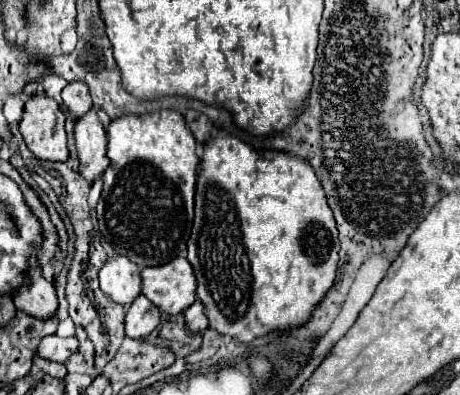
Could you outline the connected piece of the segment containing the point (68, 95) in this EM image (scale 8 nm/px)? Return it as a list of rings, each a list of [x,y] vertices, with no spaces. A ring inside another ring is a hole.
[[[69,82],[63,88],[63,104],[73,116],[83,116],[85,112],[91,110],[91,96],[87,90],[85,82]]]

